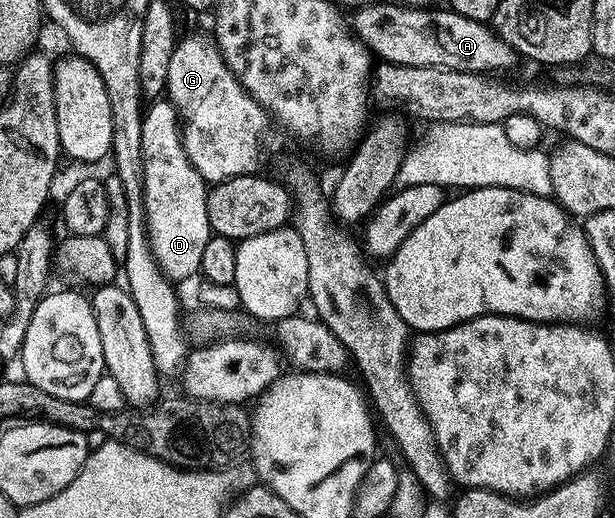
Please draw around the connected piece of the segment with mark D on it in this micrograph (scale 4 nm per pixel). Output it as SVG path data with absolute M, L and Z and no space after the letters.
M167 100L147 106L142 123L142 225L152 260L168 281L178 283L197 276L210 230L204 198L206 182L184 155L178 125L172 122L173 110Z

